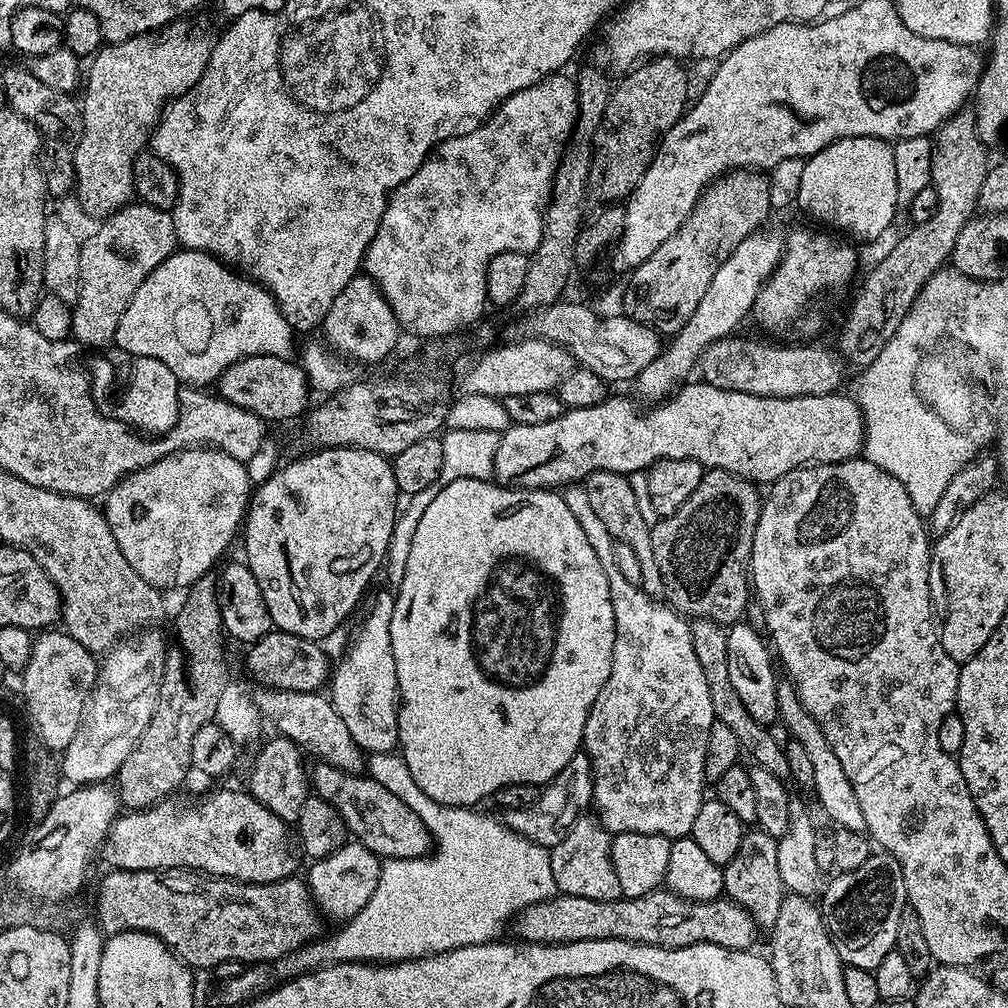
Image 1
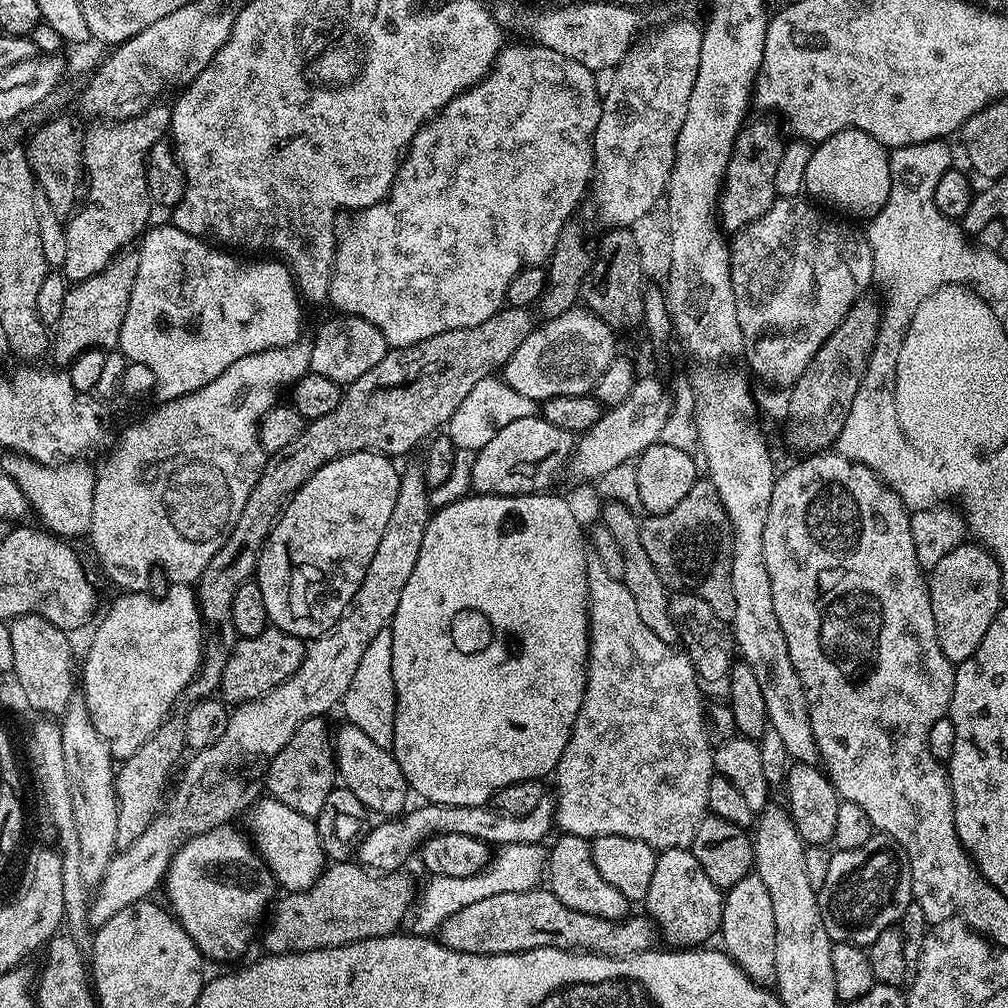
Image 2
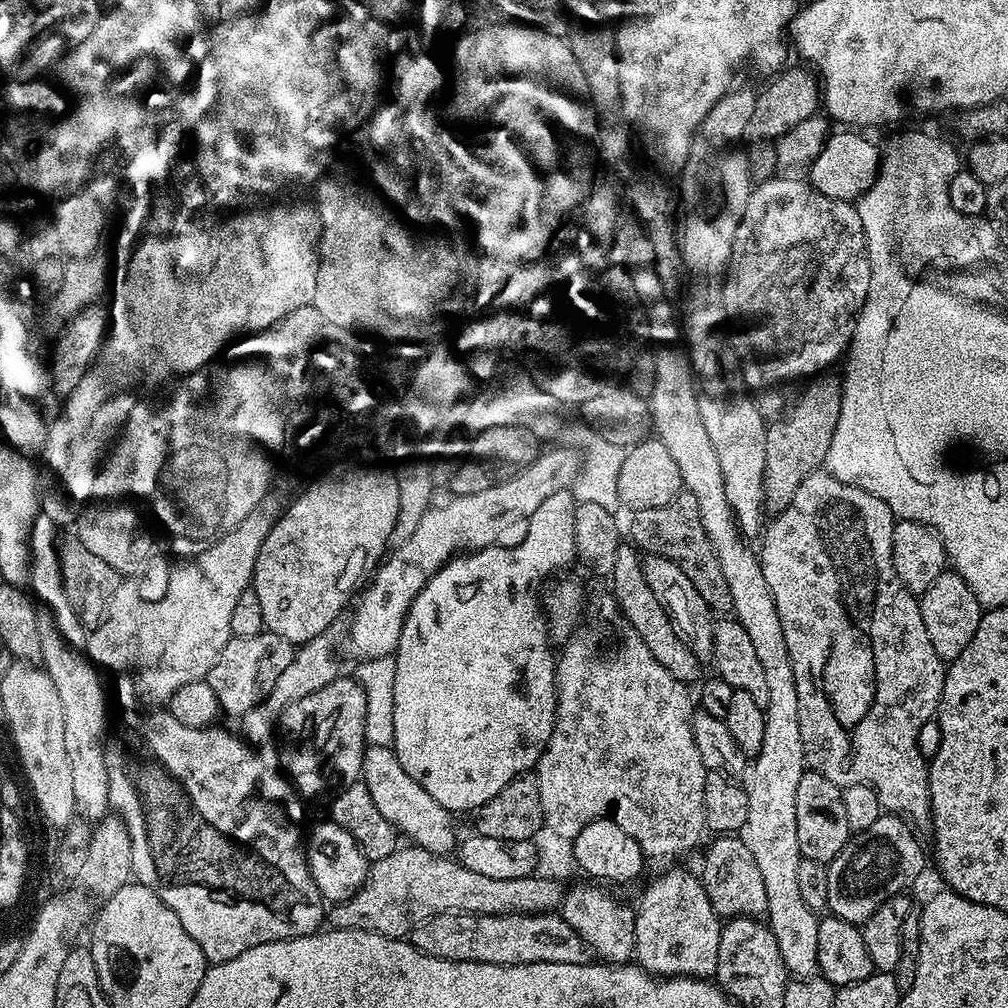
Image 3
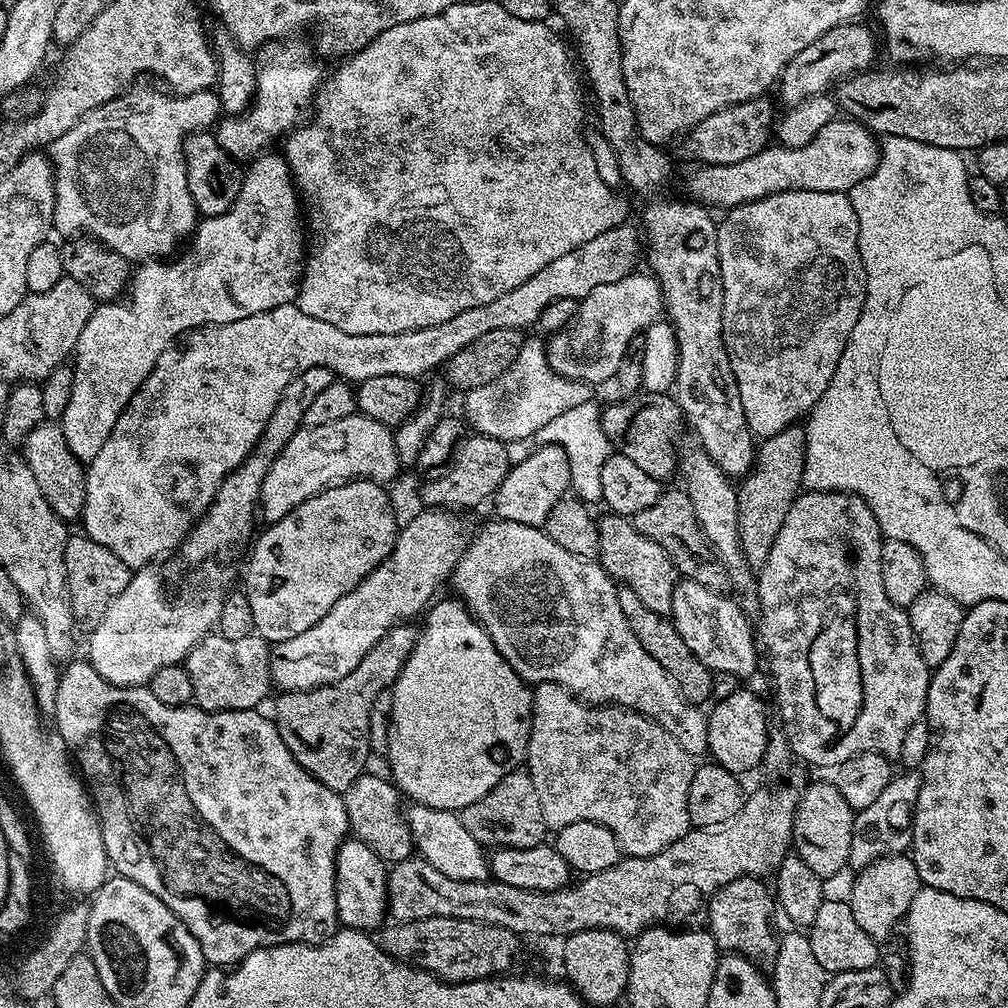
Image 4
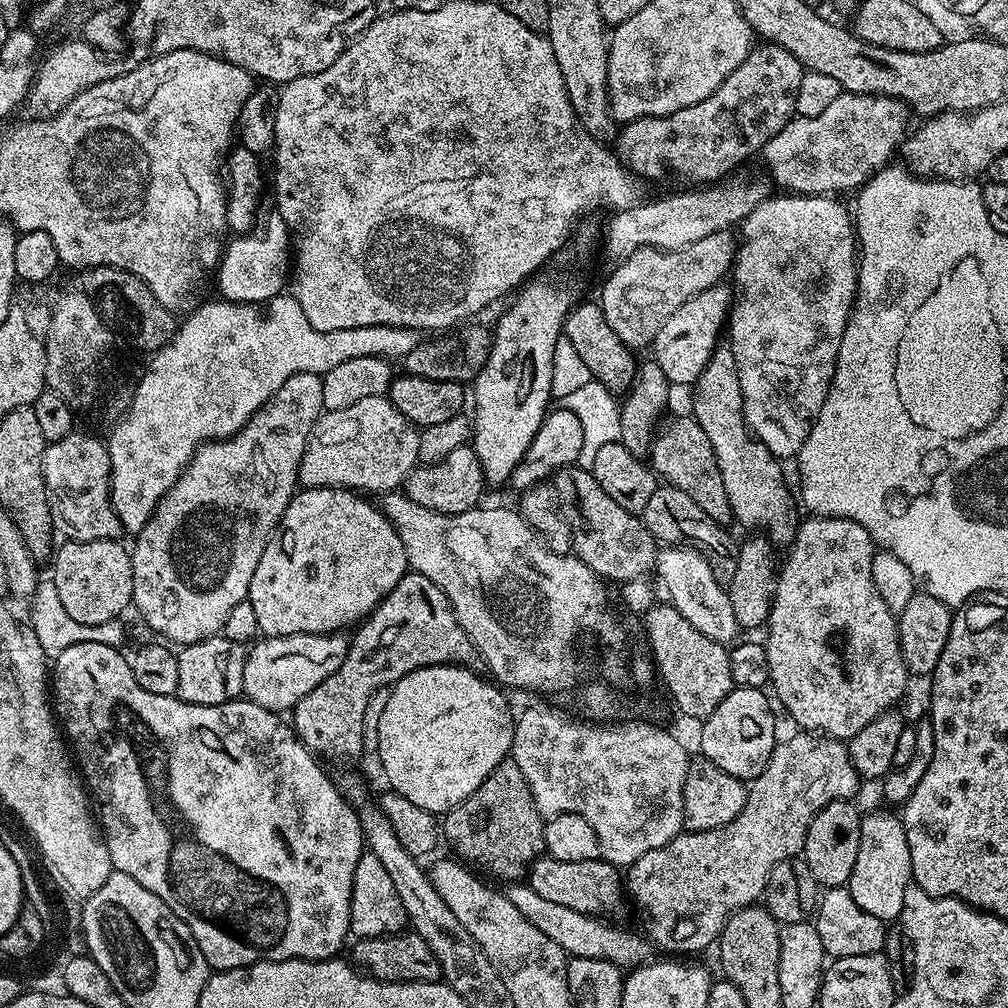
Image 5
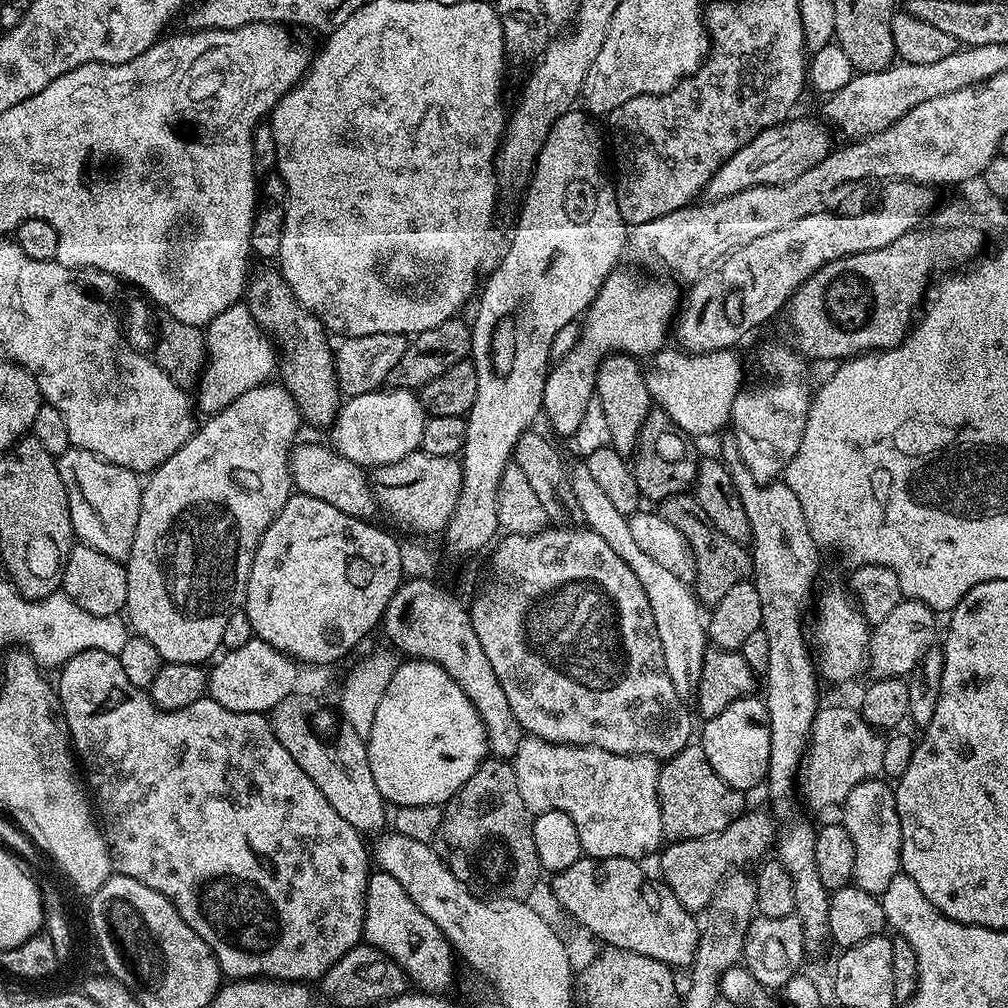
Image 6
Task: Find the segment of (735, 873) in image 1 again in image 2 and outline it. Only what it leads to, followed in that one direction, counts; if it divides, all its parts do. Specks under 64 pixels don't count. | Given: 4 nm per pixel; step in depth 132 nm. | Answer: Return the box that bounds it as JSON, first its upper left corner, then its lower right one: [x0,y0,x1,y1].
[719,874,776,985]

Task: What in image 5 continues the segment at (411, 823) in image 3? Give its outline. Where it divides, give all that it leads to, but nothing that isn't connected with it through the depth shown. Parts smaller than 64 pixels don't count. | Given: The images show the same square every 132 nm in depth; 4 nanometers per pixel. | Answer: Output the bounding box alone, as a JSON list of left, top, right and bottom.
[504,882,654,970]

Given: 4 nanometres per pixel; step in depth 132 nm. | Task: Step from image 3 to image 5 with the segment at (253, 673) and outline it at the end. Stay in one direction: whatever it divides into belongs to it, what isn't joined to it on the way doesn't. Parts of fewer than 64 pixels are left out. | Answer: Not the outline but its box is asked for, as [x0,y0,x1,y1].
[176,636,248,706]

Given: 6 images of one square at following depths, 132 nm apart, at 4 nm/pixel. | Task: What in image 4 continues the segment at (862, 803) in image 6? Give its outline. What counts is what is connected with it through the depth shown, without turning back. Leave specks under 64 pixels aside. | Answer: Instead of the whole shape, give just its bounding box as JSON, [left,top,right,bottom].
[850,854,922,942]

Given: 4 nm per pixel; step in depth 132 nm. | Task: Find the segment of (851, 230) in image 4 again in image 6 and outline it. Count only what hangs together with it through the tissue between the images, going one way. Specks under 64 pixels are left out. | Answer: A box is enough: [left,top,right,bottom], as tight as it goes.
[730,344,810,484]

